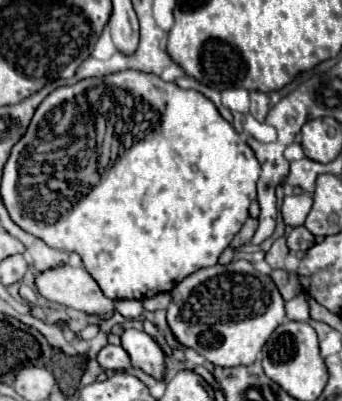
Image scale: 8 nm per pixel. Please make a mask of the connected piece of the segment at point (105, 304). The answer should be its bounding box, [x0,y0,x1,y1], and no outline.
[35,263,113,319]

